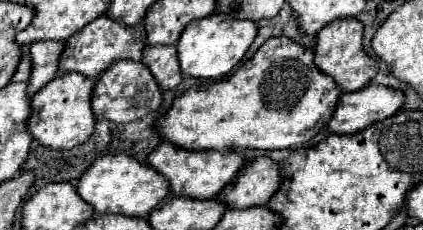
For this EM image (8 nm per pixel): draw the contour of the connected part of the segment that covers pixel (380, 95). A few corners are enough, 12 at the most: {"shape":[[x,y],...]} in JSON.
{"shape":[[368,85],[342,93],[328,129],[354,135],[394,115],[402,91]]}

